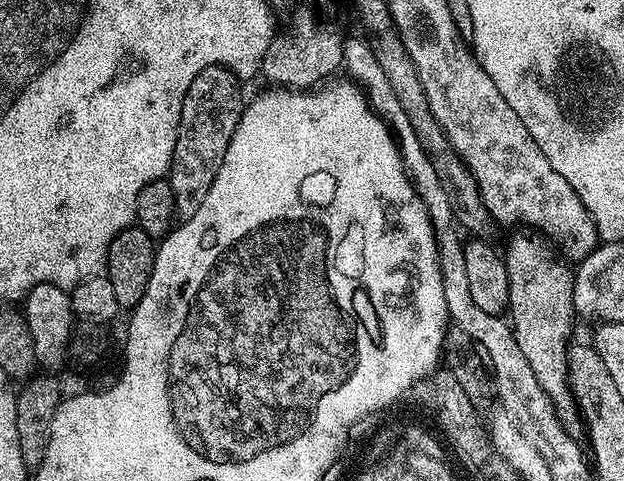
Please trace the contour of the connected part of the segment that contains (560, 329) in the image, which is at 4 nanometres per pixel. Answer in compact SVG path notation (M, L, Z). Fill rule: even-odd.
M519 230L515 237L505 247L505 259L509 270L509 320L515 330L517 346L521 346L521 354L529 358L529 366L537 382L541 382L541 390L549 394L555 407L557 418L565 426L571 436L582 437L585 424L581 419L579 405L575 403L575 395L571 393L571 378L567 371L567 353L572 343L571 327L577 321L575 303L573 302L573 286L575 273L572 265L564 260L562 255L553 247L550 240L531 230Z

